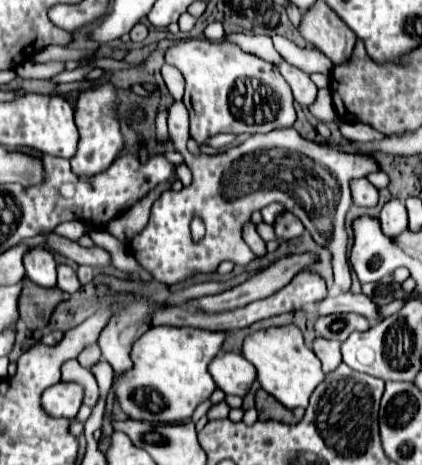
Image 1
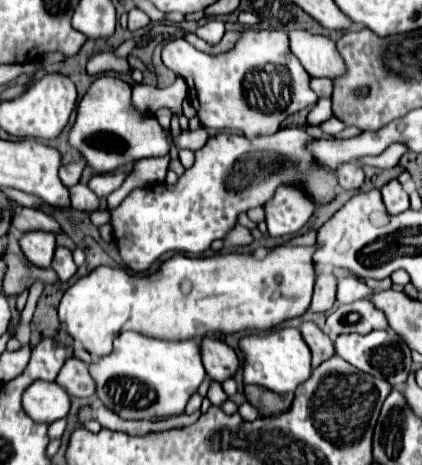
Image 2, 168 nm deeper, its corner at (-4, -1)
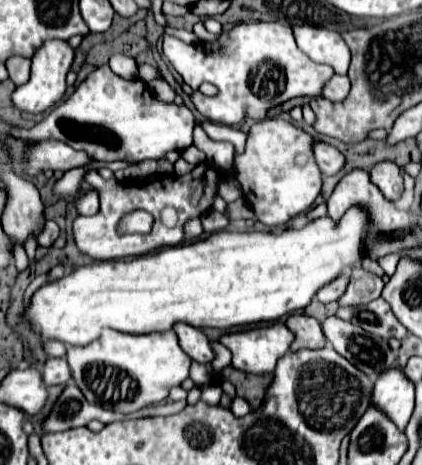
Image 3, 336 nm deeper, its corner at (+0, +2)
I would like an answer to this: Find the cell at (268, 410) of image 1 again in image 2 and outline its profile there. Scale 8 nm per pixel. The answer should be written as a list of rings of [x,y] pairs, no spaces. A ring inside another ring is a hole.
[[[246,385],[244,391],[248,397],[248,403],[252,403],[260,411],[260,415],[288,411],[288,407],[292,405],[292,399],[294,399],[294,395],[274,395],[272,391],[258,387],[258,385]]]

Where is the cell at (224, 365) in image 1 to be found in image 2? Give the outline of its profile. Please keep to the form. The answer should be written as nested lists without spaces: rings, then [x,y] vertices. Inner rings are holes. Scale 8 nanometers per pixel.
[[[218,339],[202,341],[202,363],[208,377],[218,383],[224,383],[226,379],[234,377],[240,367],[236,351]]]

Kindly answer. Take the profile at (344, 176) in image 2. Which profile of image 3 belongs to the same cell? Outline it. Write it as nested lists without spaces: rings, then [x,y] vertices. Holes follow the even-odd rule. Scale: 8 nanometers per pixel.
[[[314,140],[312,152],[314,152],[316,164],[320,166],[320,172],[326,174],[326,176],[336,174],[336,172],[344,166],[344,156],[342,156],[334,146],[330,146],[330,144],[326,144],[326,142]]]

